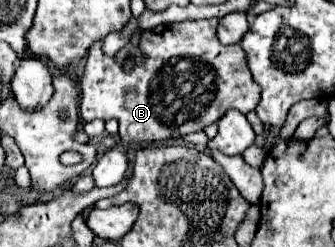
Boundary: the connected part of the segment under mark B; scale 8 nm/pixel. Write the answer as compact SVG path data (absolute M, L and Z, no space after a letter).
M218 19L182 21L144 31L140 39L140 51L144 53L146 61L142 65L134 65L134 69L128 73L120 63L102 53L100 41L92 45L86 71L80 81L80 121L88 123L92 119L116 119L120 123L120 143L106 151L92 171L96 187L110 187L122 181L128 169L130 145L160 143L164 139L172 139L172 131L178 131L180 135L202 131L206 125L216 123L228 109L238 109L240 113L256 109L260 101L260 87L252 79L252 73L246 65L246 55L240 45L222 45L216 37L216 25Z

